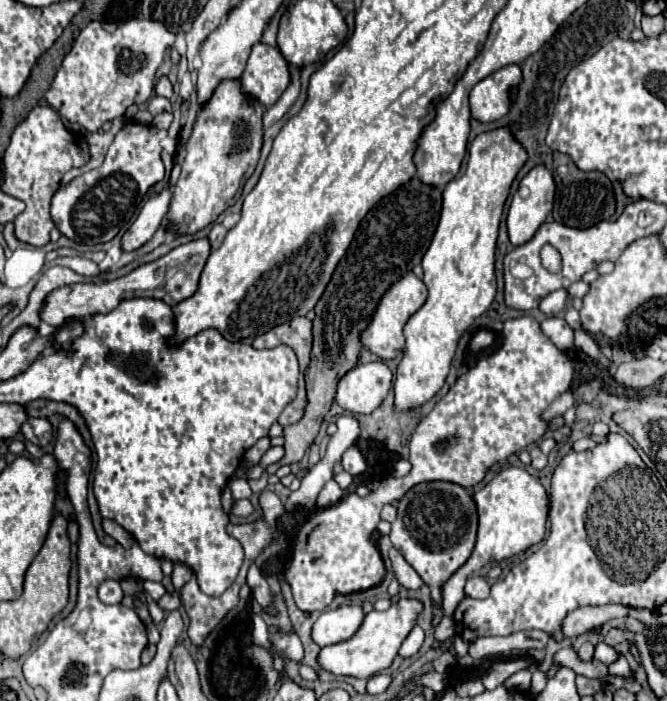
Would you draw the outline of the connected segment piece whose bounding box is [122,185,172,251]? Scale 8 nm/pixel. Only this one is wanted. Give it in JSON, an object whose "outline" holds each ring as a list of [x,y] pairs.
{"outline":[[[170,185],[156,195],[148,197],[140,215],[132,223],[132,227],[122,235],[122,251],[136,251],[140,249],[146,241],[152,239],[156,229],[162,225],[168,205],[170,205]]]}

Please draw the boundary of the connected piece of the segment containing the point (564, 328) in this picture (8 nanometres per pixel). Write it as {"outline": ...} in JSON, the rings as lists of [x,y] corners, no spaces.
{"outline":[[[548,317],[540,323],[542,333],[560,349],[570,349],[574,341],[574,331],[566,325],[562,317]]]}

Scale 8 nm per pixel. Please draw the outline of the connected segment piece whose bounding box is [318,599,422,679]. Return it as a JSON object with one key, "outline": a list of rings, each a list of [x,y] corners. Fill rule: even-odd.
{"outline":[[[398,599],[392,603],[388,611],[382,611],[382,613],[370,611],[364,617],[360,629],[350,639],[334,643],[334,645],[326,645],[320,649],[318,665],[332,675],[360,677],[360,679],[368,679],[384,671],[386,667],[392,665],[402,641],[406,639],[410,629],[416,625],[416,613],[420,611],[422,611],[422,603],[416,599]]]}

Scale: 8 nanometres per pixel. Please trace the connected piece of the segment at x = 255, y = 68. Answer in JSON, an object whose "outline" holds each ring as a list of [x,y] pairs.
{"outline":[[[258,43],[252,49],[246,69],[240,77],[242,93],[258,101],[262,107],[270,107],[276,103],[288,83],[290,73],[286,59],[280,55],[280,49]]]}

